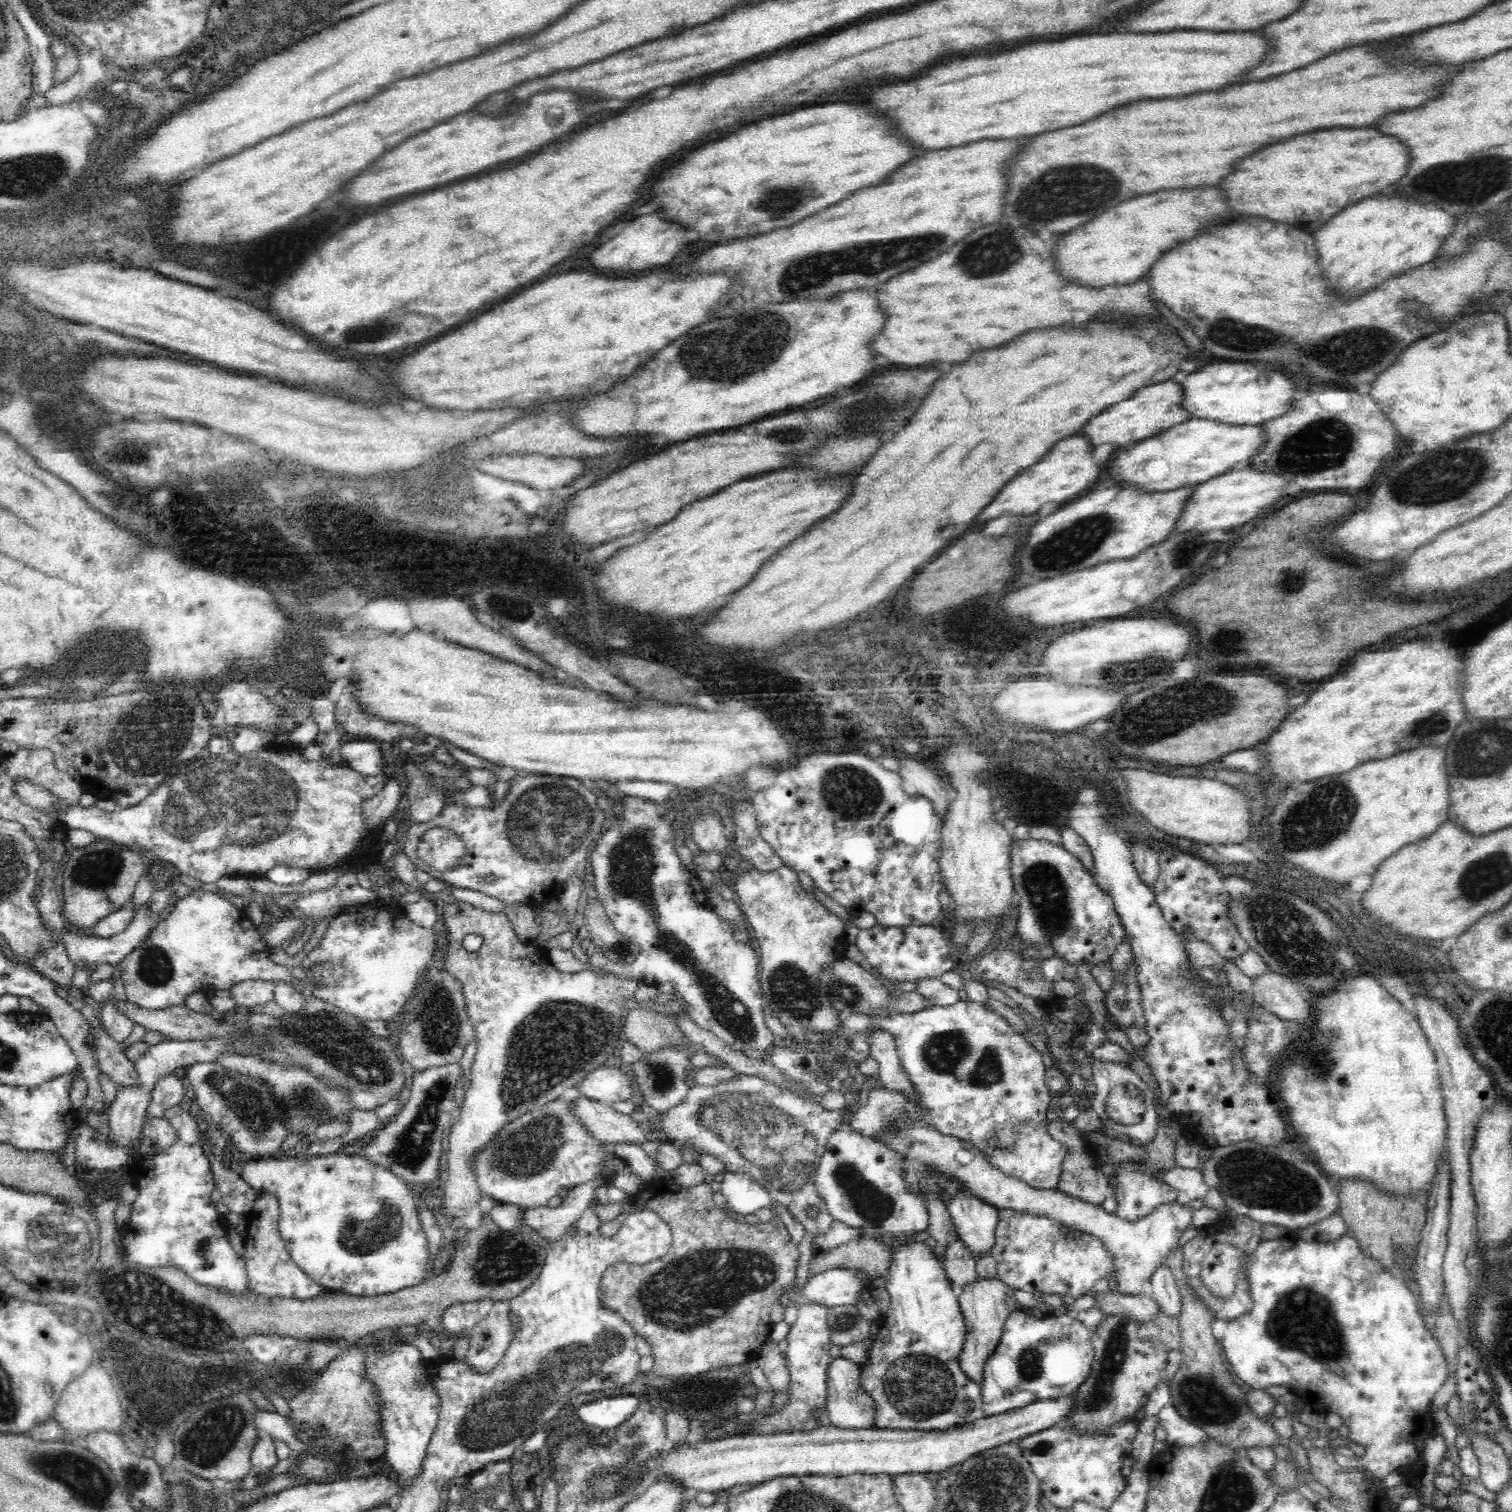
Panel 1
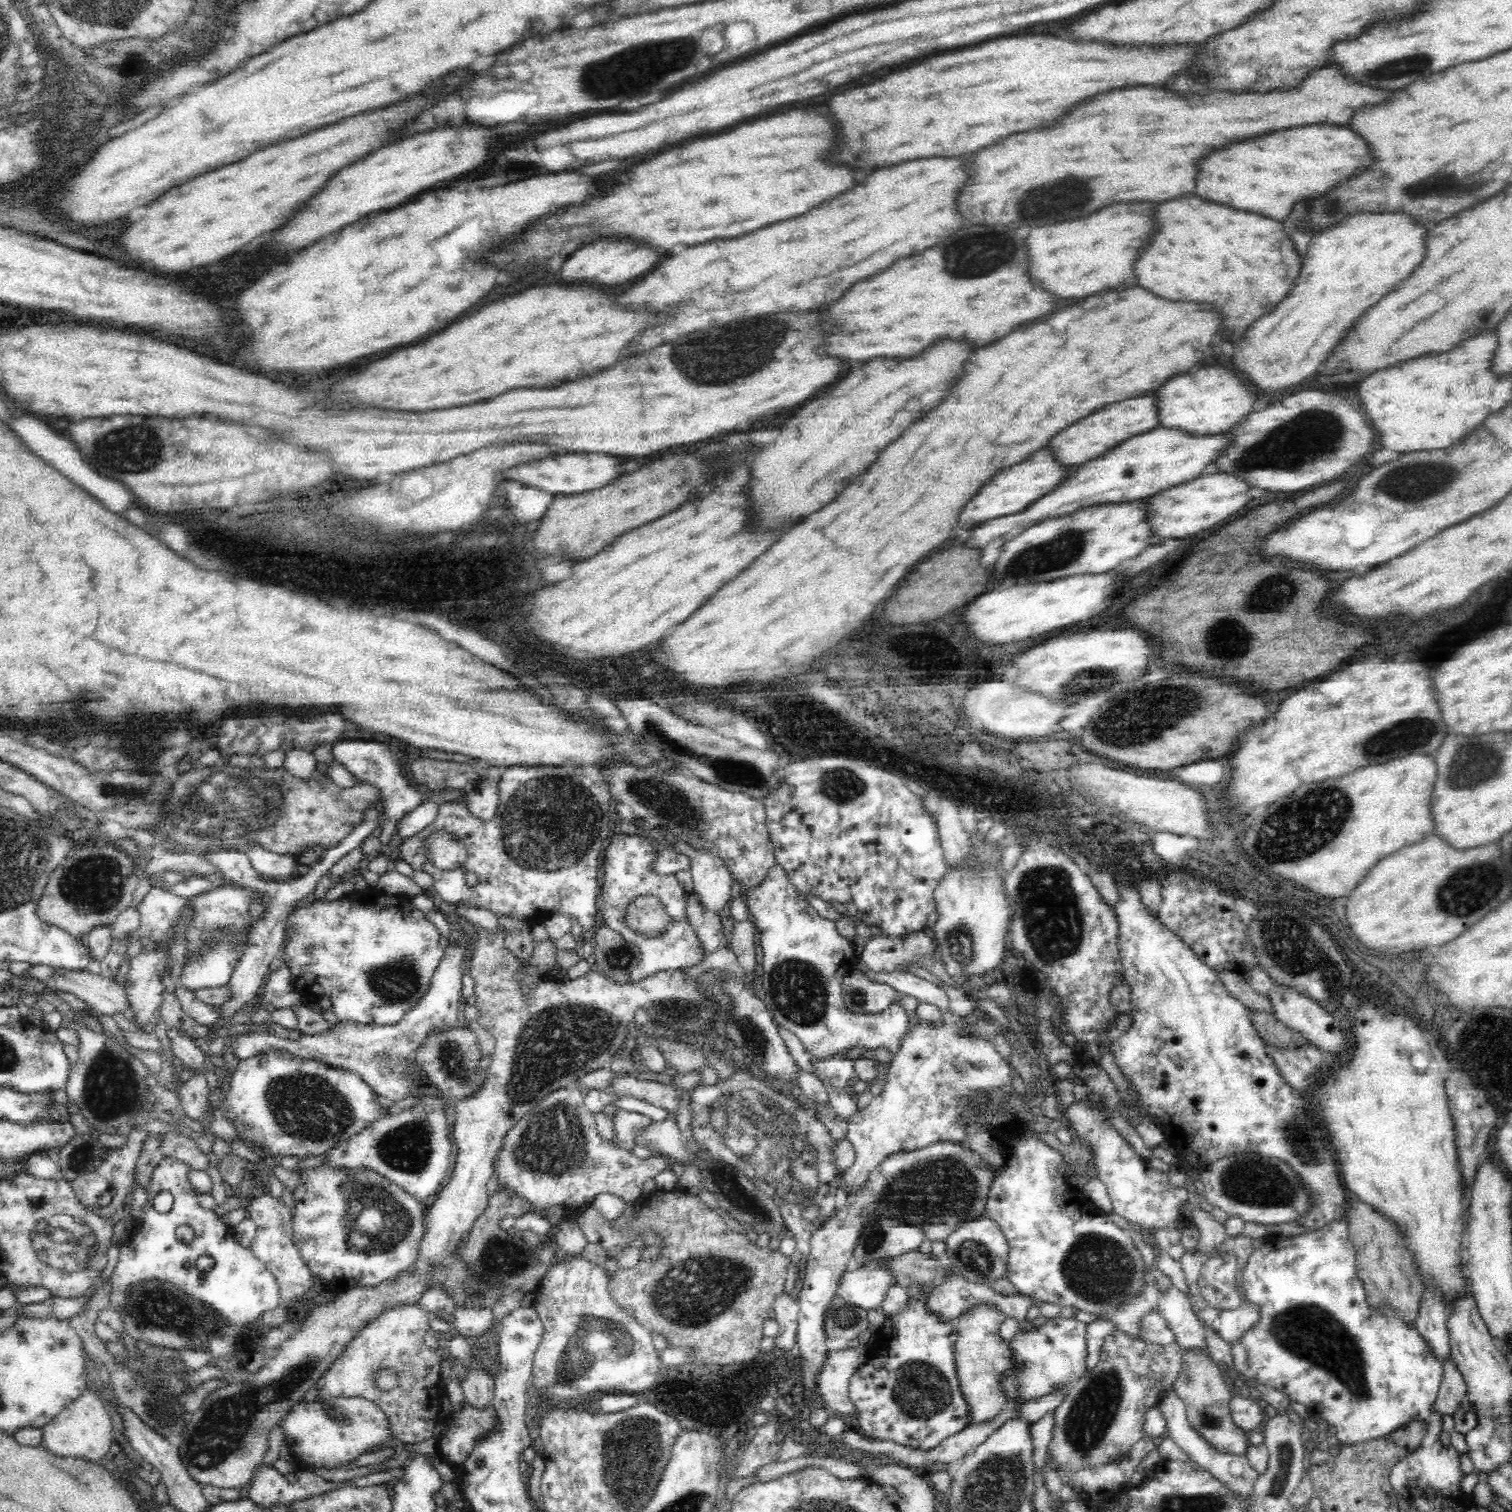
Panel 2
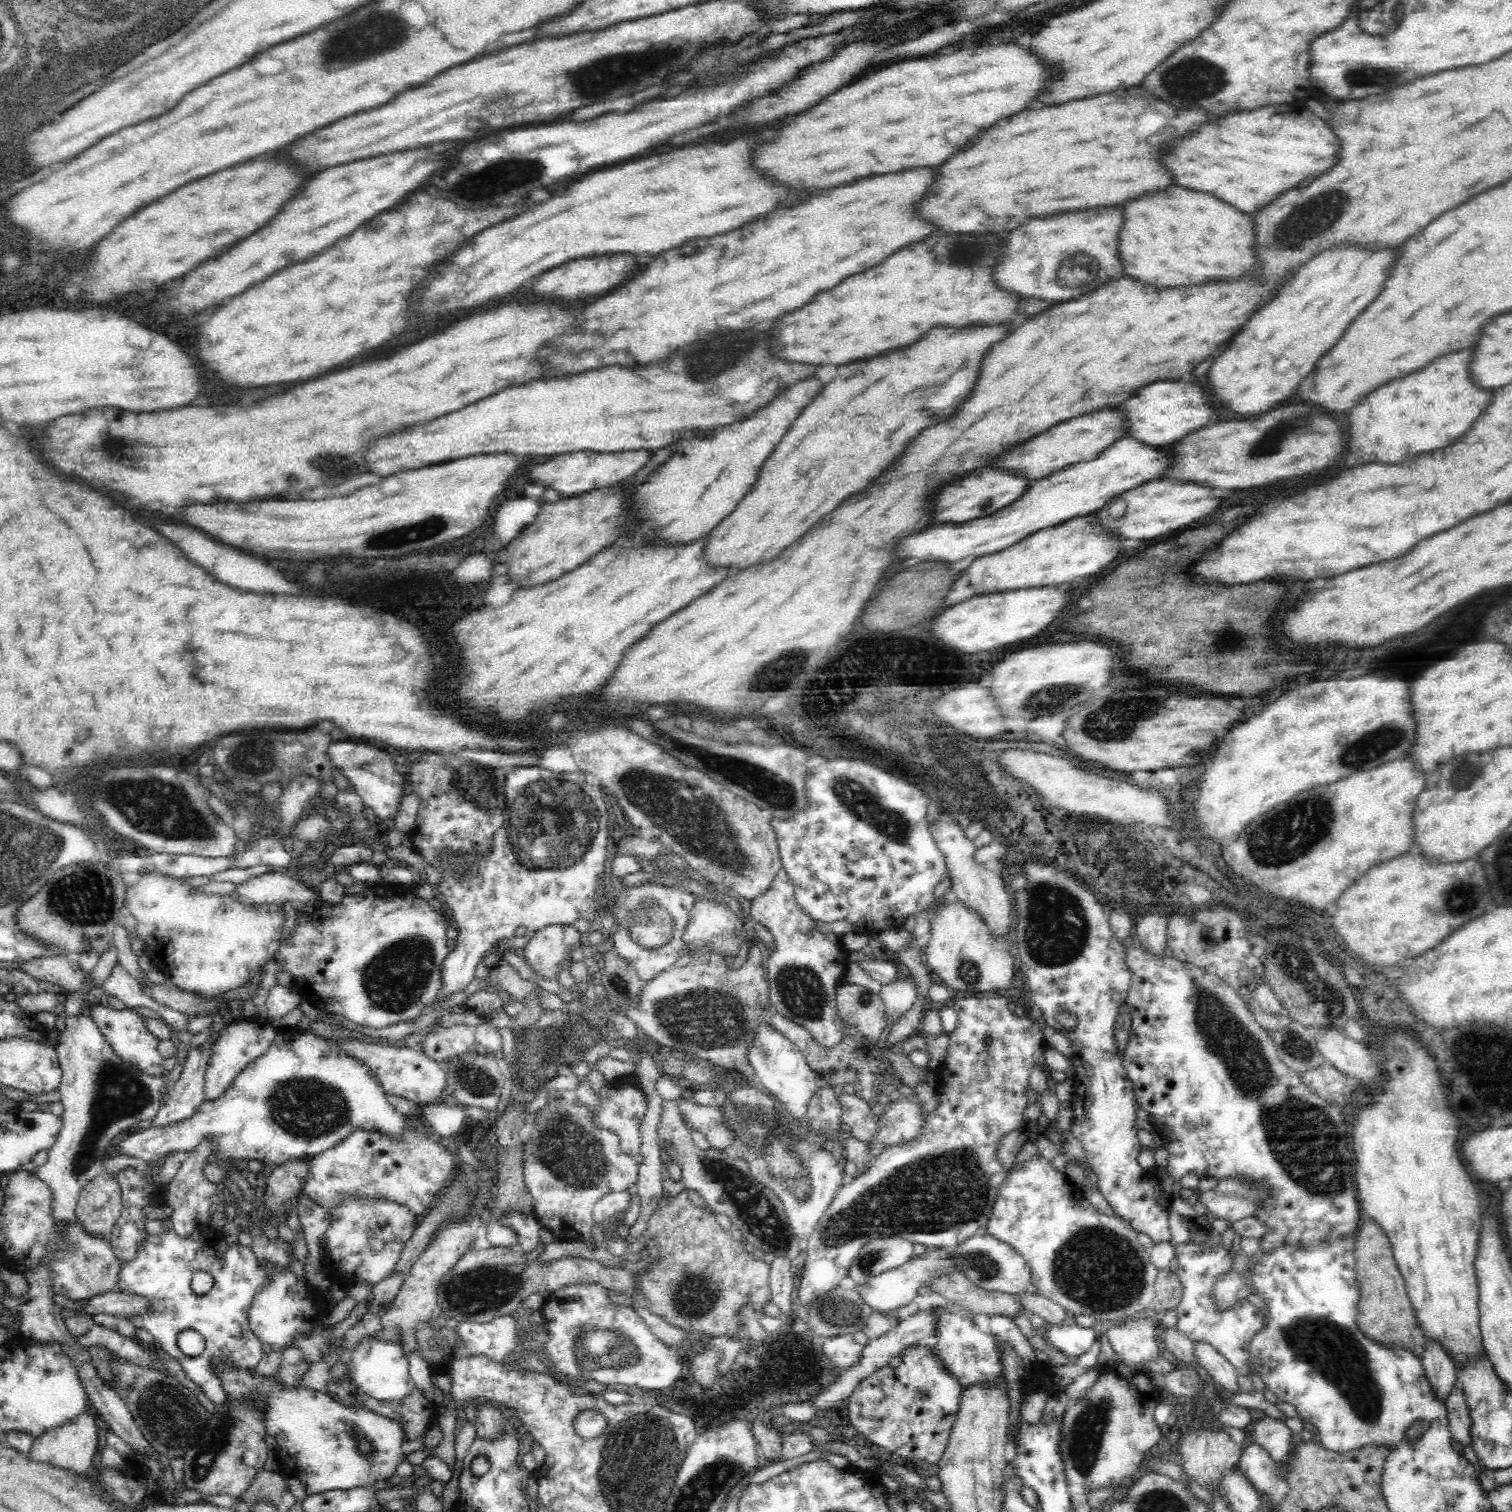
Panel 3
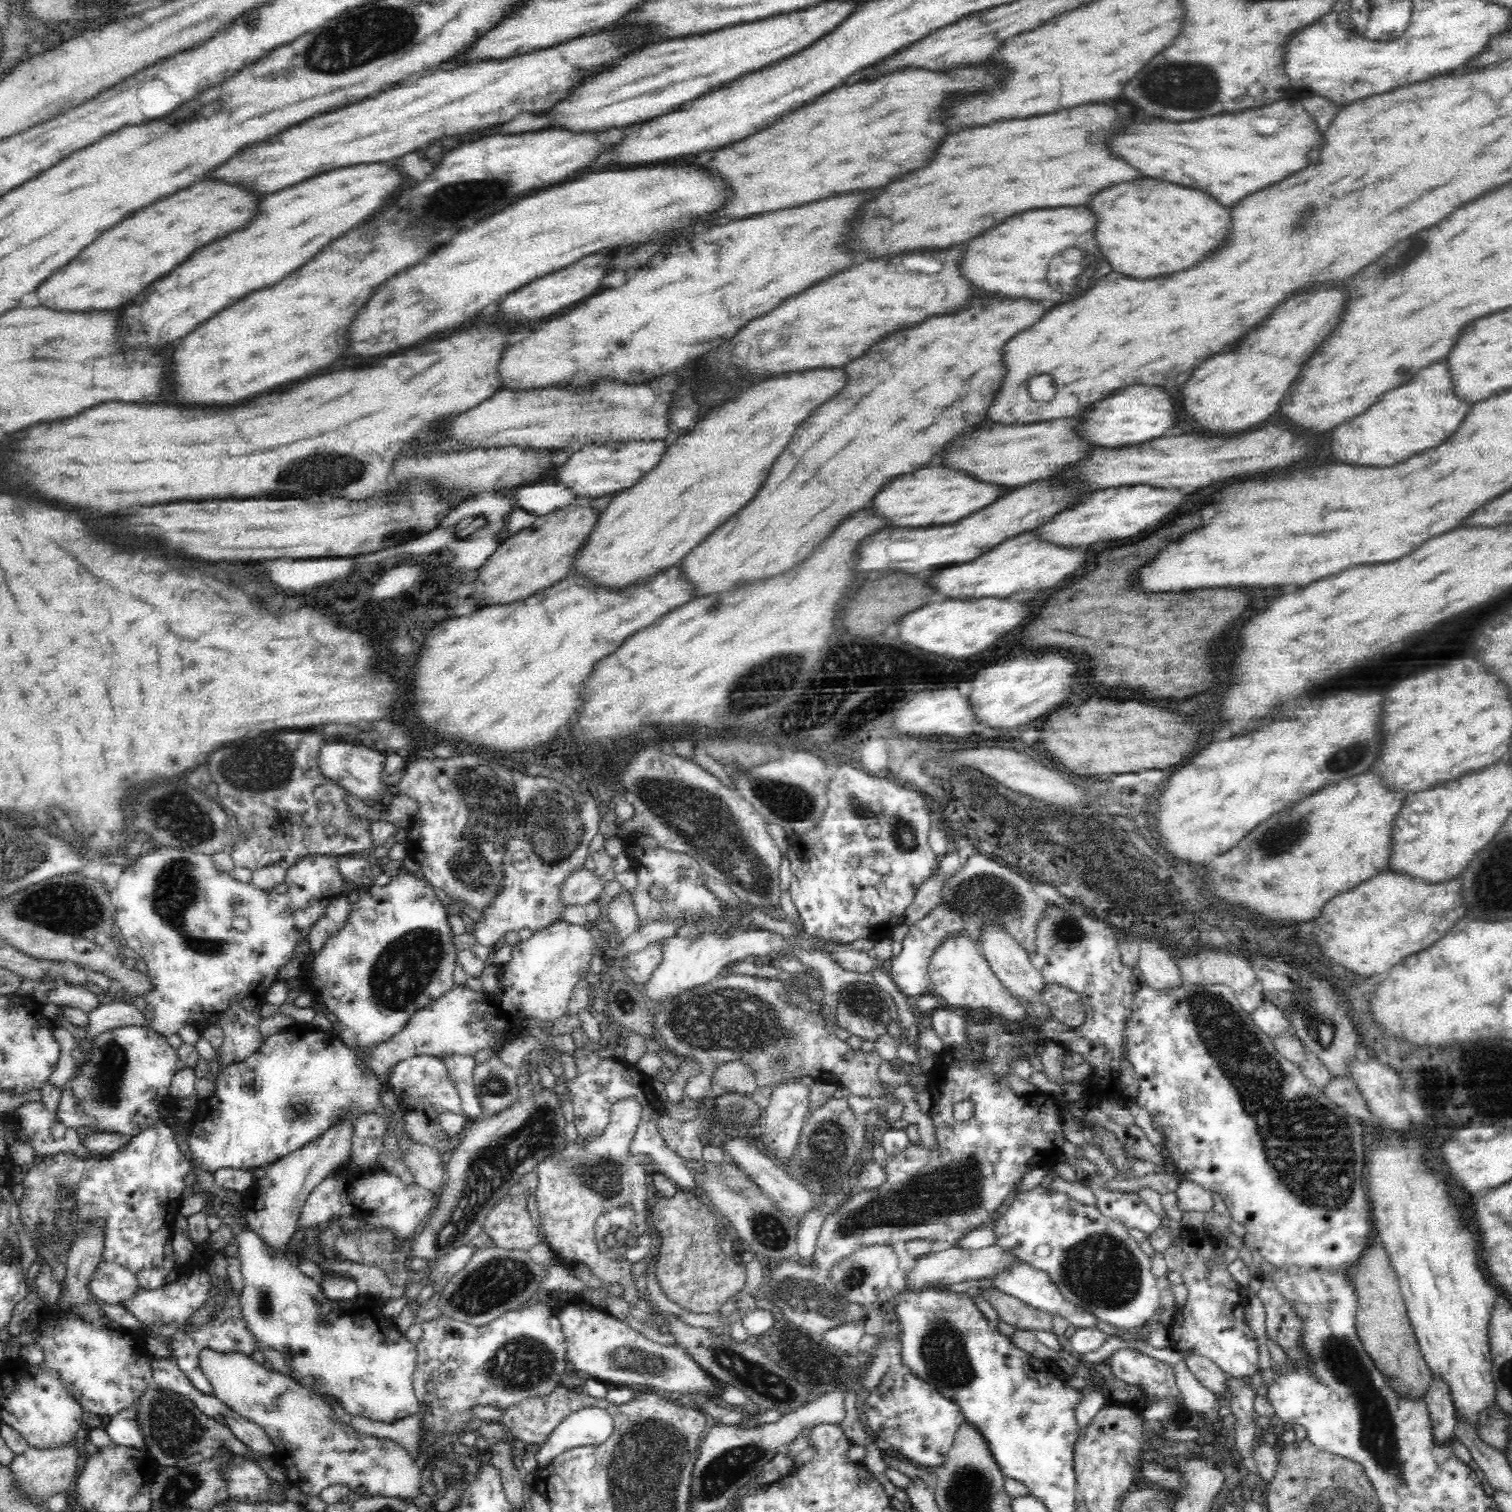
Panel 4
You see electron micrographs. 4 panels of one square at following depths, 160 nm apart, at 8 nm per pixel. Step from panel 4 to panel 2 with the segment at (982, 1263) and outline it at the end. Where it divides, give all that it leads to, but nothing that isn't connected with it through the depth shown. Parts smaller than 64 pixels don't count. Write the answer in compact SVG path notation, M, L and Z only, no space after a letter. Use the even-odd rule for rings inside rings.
M887 1268L847 1270L840 1281L836 1296L868 1311L882 1308L891 1287L898 1285Z

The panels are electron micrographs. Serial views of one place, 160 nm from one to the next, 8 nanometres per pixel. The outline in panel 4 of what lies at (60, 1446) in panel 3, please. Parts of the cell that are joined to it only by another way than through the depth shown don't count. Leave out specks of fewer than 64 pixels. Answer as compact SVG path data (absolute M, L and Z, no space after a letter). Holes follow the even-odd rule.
M76 1442L66 1447L35 1449L28 1447L26 1452L15 1455L10 1463L10 1471L14 1475L14 1485L18 1491L26 1493L28 1497L45 1501L48 1497L63 1492L66 1494L72 1480L77 1480L76 1468L78 1468L78 1452Z

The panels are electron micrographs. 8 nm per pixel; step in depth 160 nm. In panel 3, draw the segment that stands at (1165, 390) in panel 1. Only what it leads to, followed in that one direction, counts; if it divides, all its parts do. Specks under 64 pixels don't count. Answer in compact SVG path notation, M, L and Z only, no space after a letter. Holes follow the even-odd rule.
M1114 410L1090 412L1086 416L1078 416L1074 420L1065 420L1040 432L1040 434L1016 444L1008 450L1008 456L1002 456L998 464L990 464L992 468L1004 469L1012 475L1026 476L1028 480L1037 481L1056 472L1066 469L1070 465L1094 460L1104 452L1113 442L1122 439L1122 414Z

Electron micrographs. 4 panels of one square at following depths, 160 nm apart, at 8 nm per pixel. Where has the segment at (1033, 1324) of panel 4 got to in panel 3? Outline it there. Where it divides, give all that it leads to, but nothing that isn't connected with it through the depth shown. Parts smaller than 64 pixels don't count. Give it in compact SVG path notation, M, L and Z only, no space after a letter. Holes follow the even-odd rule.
M956 1271L946 1275L945 1277L938 1277L931 1282L931 1289L934 1293L940 1294L948 1300L948 1303L957 1304L964 1307L968 1312L976 1314L987 1315L1004 1315L1014 1320L1016 1315L1022 1313L1022 1315L1034 1317L1028 1309L1024 1309L1020 1296L1000 1293L997 1291L988 1291L984 1288L976 1286L964 1273Z

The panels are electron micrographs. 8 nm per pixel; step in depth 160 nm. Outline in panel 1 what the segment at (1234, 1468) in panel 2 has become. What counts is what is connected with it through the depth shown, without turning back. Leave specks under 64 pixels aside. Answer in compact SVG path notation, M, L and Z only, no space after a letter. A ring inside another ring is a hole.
M1170 1396L1169 1402L1158 1413L1159 1424L1168 1434L1169 1444L1178 1444L1179 1446L1196 1446L1206 1440L1204 1429L1192 1424L1189 1420L1182 1418L1173 1403Z

